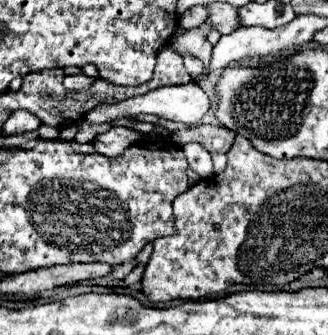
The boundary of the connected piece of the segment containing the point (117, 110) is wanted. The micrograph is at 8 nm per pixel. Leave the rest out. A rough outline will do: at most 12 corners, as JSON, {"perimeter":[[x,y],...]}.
{"perimeter":[[189,82],[155,88],[85,118],[103,124],[135,114],[195,126],[211,102]]}

